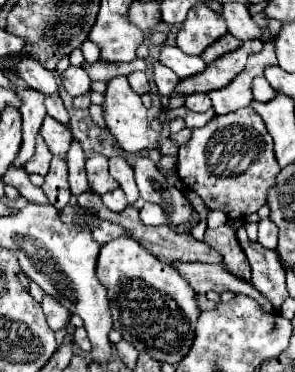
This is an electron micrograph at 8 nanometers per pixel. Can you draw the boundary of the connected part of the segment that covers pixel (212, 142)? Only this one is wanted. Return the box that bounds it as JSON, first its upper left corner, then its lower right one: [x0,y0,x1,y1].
[177,107,279,219]

